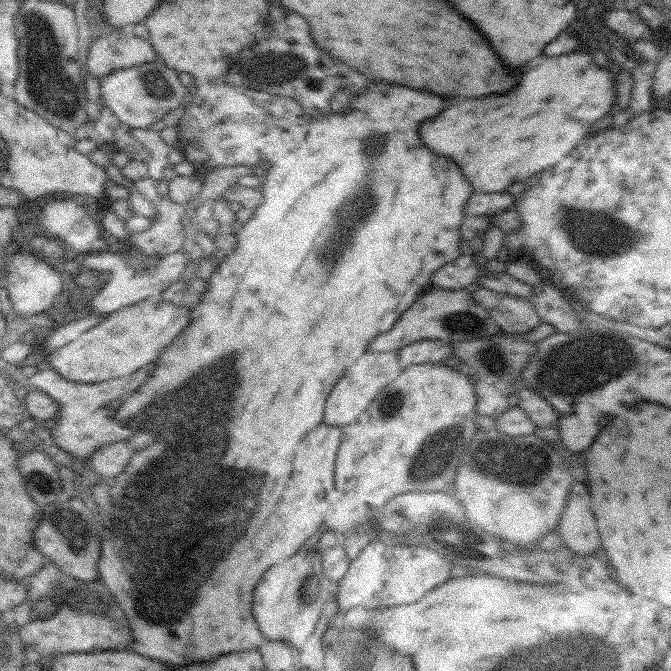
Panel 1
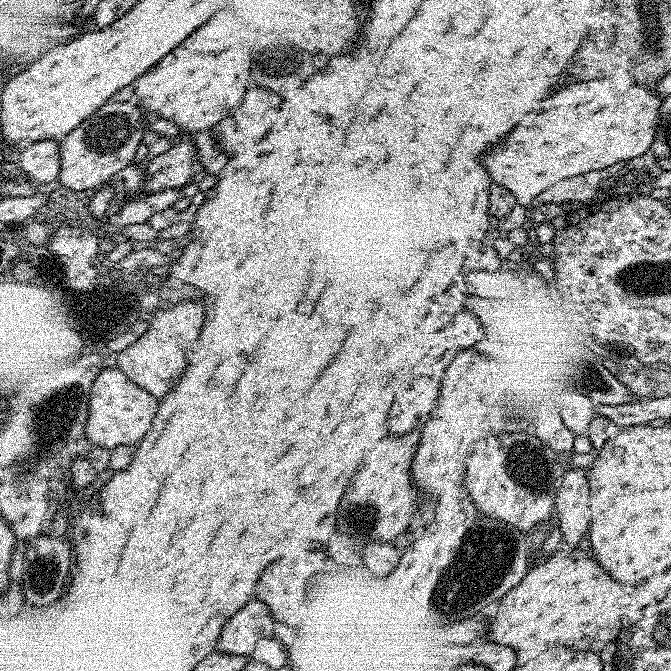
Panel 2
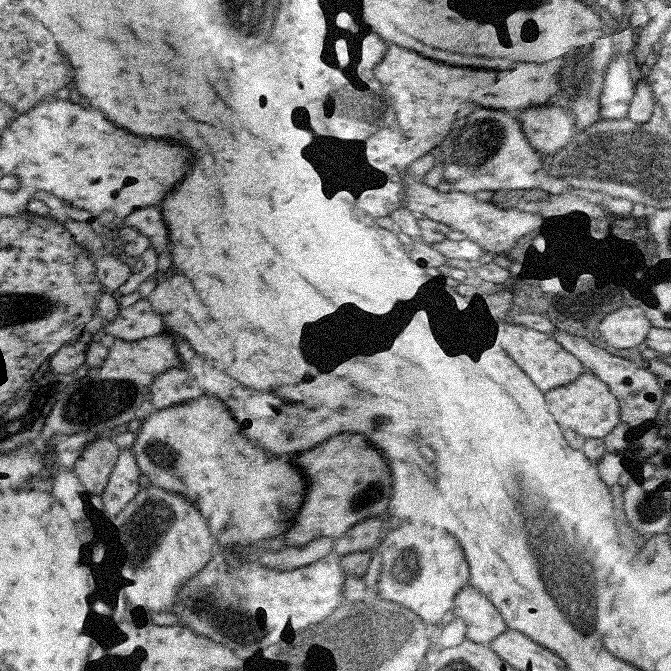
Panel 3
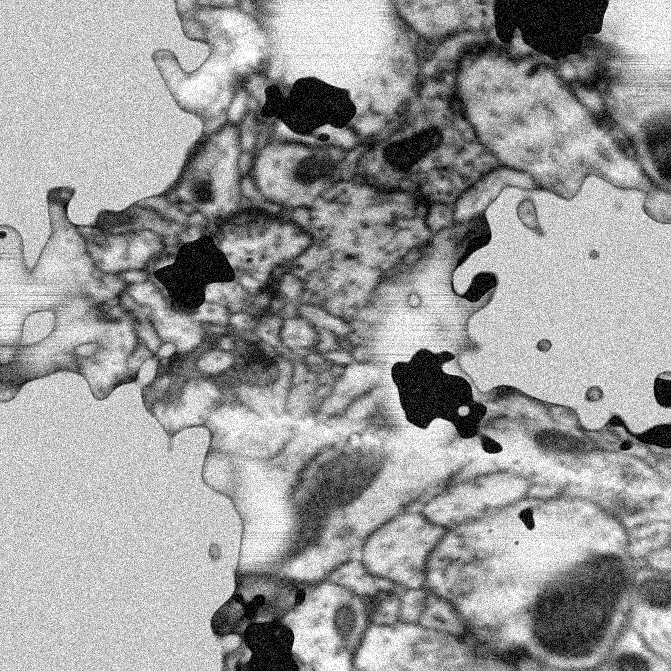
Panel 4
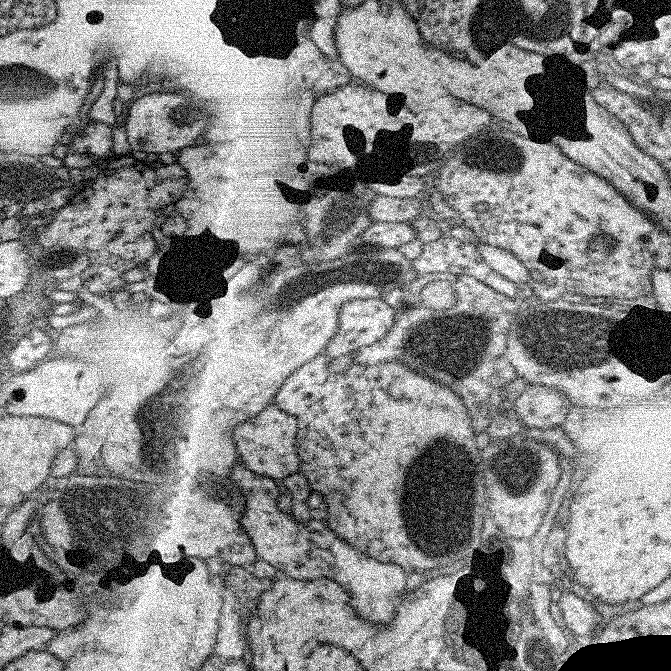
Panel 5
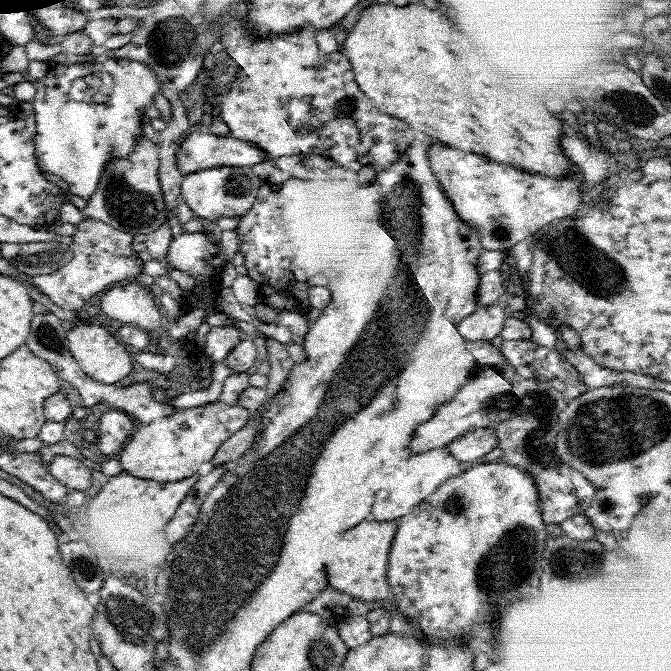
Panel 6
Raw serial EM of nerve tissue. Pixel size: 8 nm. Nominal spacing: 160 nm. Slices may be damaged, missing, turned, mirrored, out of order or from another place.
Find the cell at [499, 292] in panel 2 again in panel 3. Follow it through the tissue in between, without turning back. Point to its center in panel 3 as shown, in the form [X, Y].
[136, 321]

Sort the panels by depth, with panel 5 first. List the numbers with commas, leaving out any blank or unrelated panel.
5, 4, 6, 1, 3, 2

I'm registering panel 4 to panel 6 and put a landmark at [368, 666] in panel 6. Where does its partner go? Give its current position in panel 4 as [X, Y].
[403, 647]

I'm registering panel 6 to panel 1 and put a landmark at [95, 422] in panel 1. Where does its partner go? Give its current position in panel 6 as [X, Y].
[136, 502]

